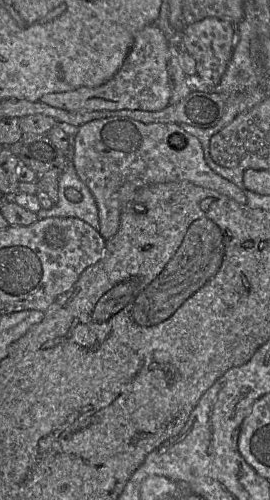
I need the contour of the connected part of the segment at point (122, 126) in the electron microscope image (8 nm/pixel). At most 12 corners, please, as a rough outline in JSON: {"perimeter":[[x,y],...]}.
{"perimeter":[[129,117],[72,131],[99,233],[137,189],[188,181],[246,205],[173,123]]}

